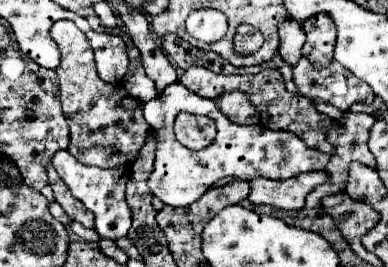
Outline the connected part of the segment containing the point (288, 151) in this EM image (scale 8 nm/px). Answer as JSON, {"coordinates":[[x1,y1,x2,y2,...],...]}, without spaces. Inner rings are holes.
{"coordinates":[[174,82,164,88,164,92,146,102,142,106,146,122,156,132,158,150,156,150,156,162,154,172,148,178,148,186,164,204,168,206,188,206,196,202,216,180,224,176,234,176,240,180,252,180,256,176,272,178,272,180,286,180,292,176,298,176,302,172,310,170,324,170,330,154,324,154,316,148,306,146,302,140,298,140,292,132,278,132,264,128,260,124,234,124,228,116,218,110,218,104,210,98,202,98,194,92,190,92,184,84],[178,110,190,112,190,114,204,114,216,122,218,134,212,146,198,150,190,150,182,146,172,130,174,118,178,116]]}

